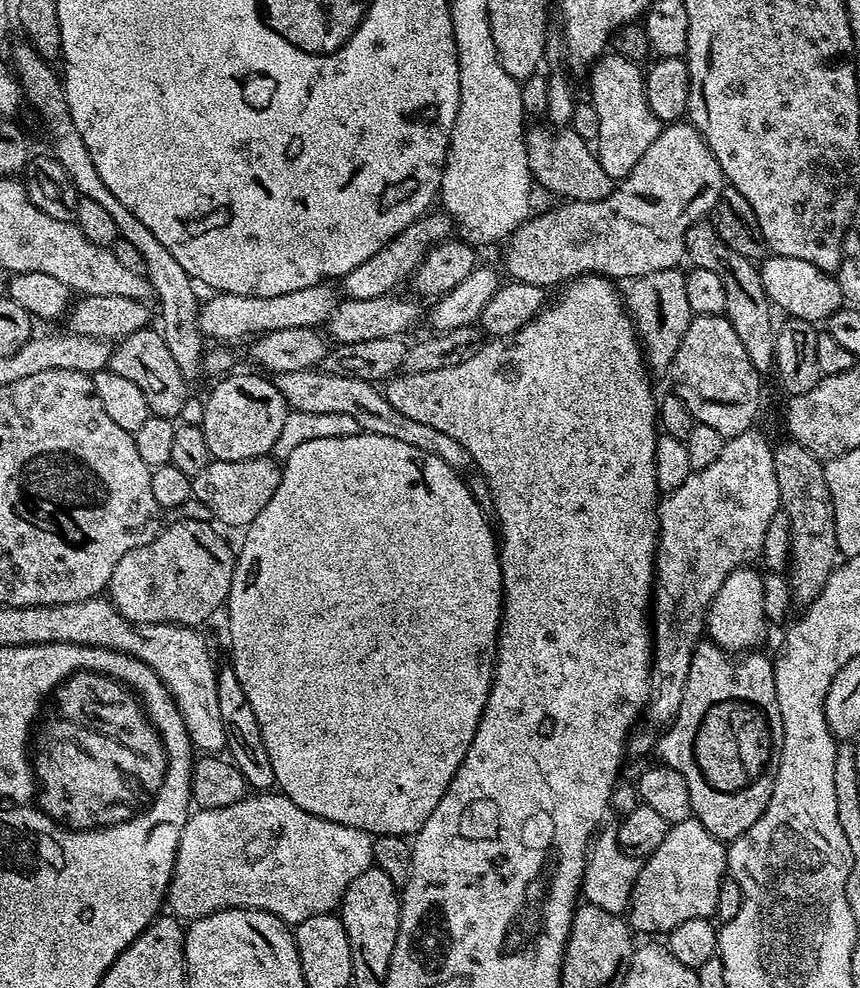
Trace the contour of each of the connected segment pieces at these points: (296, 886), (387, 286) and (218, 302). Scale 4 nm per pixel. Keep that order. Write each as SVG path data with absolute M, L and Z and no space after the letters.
M268 790L263 794L249 794L245 796L242 802L234 802L234 806L202 808L189 815L178 842L178 850L174 858L174 870L168 883L166 904L167 907L172 907L169 908L171 915L184 922L191 922L206 914L214 914L218 910L226 910L227 908L253 908L254 910L266 910L277 916L279 920L283 920L285 924L295 926L311 916L327 916L335 913L346 886L350 886L350 882L354 882L354 878L358 878L358 874L362 874L362 870L370 867L373 867L373 862L372 836L369 833L358 830L354 826L342 826L338 822L318 818L314 814L302 810L302 806L294 806L294 802L290 802L288 796Z
M432 210L420 216L410 226L406 226L406 230L402 230L402 234L398 234L393 240L386 242L382 246L382 250L378 250L378 254L366 258L366 262L354 266L354 270L350 270L350 274L346 274L342 278L343 295L349 300L361 300L393 293L402 280L407 281L411 277L428 251L435 244L441 244L442 241L449 239L453 232L453 222L447 212L443 210L437 210L437 212Z
M327 283L315 284L305 289L294 290L293 293L274 295L273 298L258 298L256 295L215 293L210 296L210 300L207 301L205 299L201 303L199 312L200 332L207 339L214 342L232 342L228 340L236 340L246 336L252 338L257 335L264 335L267 332L273 332L274 330L321 327L340 301L339 295L337 294L336 296L331 288L332 286Z

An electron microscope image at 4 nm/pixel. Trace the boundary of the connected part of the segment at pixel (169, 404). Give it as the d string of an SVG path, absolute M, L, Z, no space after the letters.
M152 326L134 330L134 334L115 341L106 368L107 371L137 384L138 390L142 390L142 395L146 397L149 413L154 416L179 417L182 402L186 402L190 395L190 388L182 370L178 370L178 362L174 362L163 335L157 329L155 332Z

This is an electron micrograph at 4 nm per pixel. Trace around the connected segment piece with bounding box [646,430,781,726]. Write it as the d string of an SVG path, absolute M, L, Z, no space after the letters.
M749 430L725 439L722 454L718 454L711 466L691 472L678 490L667 493L659 501L654 599L650 605L654 651L650 695L646 701L646 716L648 712L648 720L652 724L668 726L676 719L682 706L682 694L686 690L686 678L690 678L690 662L705 635L705 620L713 598L732 571L763 553L766 526L770 526L770 518L781 511L778 474L774 474L773 445L756 431Z

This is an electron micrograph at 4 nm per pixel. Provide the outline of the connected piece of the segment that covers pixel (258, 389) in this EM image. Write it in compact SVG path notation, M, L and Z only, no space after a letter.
M238 372L217 379L212 393L204 400L206 414L202 427L214 460L245 460L269 455L290 411L278 386L267 375Z

